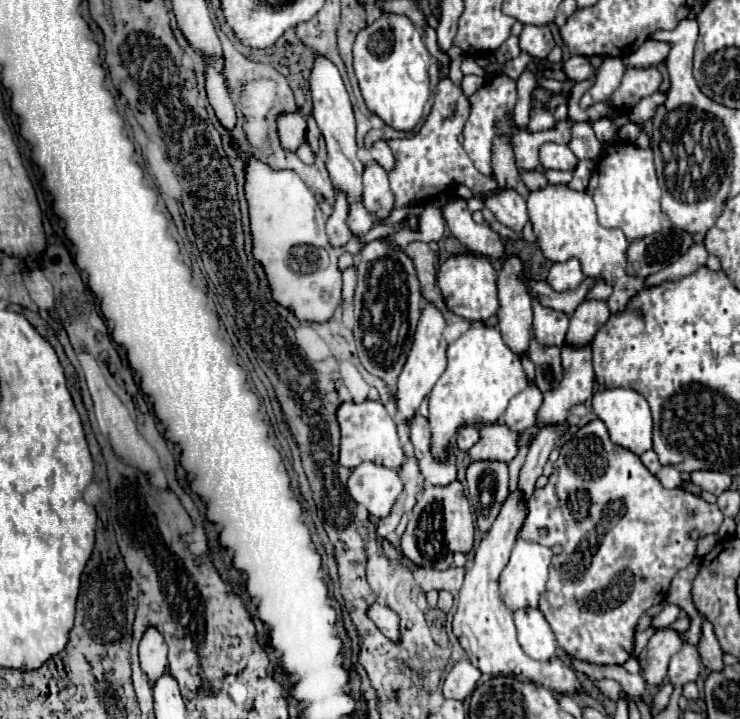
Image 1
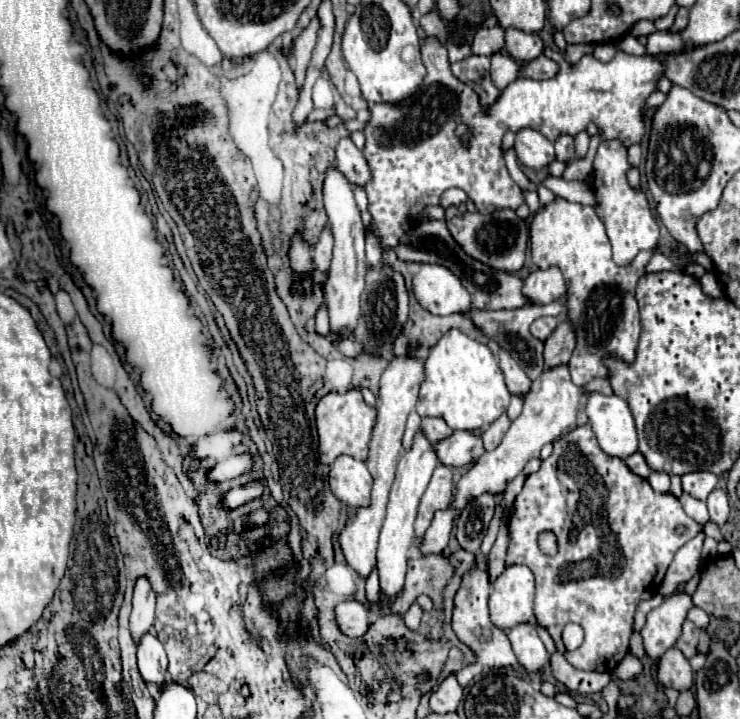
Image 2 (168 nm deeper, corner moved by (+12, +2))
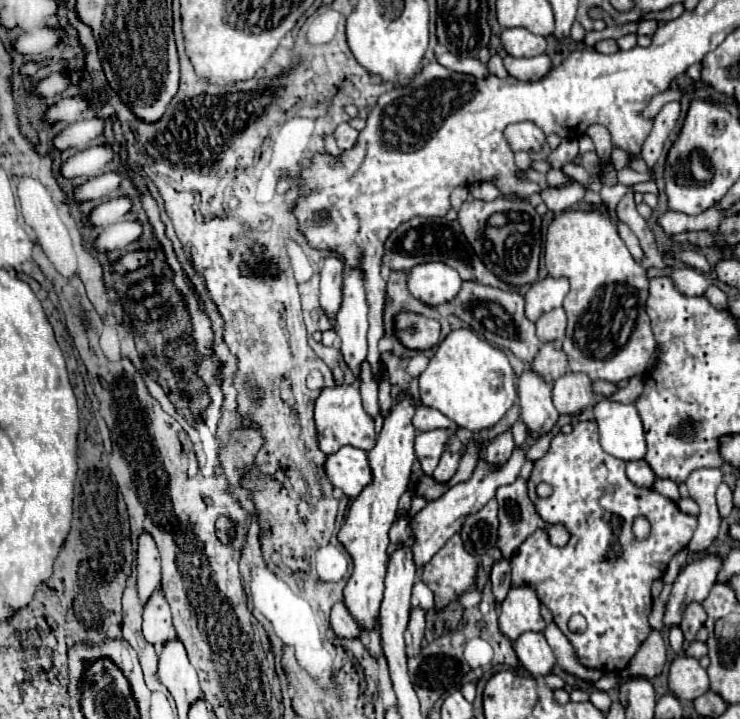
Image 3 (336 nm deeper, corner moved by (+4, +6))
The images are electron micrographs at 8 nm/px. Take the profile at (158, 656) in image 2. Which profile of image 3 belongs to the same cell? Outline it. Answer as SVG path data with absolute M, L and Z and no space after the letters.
M162 590L154 592L150 602L144 606L144 638L154 646L162 648L168 640L174 636L174 626L170 618L170 608L168 602L164 600Z

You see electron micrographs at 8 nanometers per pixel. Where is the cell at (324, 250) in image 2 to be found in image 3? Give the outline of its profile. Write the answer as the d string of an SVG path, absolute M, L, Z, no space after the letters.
M330 254L322 260L320 266L320 306L330 318L334 318L340 308L344 262L340 256Z

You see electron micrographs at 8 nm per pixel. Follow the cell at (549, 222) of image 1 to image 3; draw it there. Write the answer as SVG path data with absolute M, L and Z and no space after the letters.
M608 206L608 212L602 212L598 208L592 208L592 210L566 210L566 212L558 214L550 222L550 226L548 226L546 246L544 246L544 262L546 262L546 268L548 268L548 274L550 276L566 276L570 280L570 292L568 292L568 296L564 300L564 310L566 310L566 316L568 316L568 328L566 328L566 336L564 336L564 352L568 354L570 370L572 372L584 372L584 374L590 376L590 380L602 378L602 380L608 380L608 382L620 382L620 380L628 380L628 378L632 378L636 374L642 374L646 370L648 360L650 360L650 356L656 350L656 342L654 342L654 336L652 336L650 318L648 318L648 314L644 310L644 304L646 304L646 298L648 298L648 278L644 276L644 268L640 264L636 264L636 260L628 252L626 244L618 236L616 224L610 218L610 214L612 214L610 210L614 210L614 208Z

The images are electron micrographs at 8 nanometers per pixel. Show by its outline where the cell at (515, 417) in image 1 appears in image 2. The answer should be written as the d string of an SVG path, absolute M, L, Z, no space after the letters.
M502 414L502 416L500 416L498 420L494 420L486 430L482 430L484 448L486 448L486 450L494 450L494 448L502 442L504 434L508 432L508 428L510 428L510 418L508 418L506 414Z

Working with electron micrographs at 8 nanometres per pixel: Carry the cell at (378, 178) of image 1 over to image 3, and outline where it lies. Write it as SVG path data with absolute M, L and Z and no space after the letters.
M340 124L334 132L334 138L340 150L352 150L358 140L358 130L354 130L350 124Z

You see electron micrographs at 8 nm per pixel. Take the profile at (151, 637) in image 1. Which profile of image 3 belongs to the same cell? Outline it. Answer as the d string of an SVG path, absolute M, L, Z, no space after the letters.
M142 534L138 540L138 558L136 558L136 570L138 570L138 596L142 604L148 604L152 594L160 588L160 556L158 548L150 534Z

